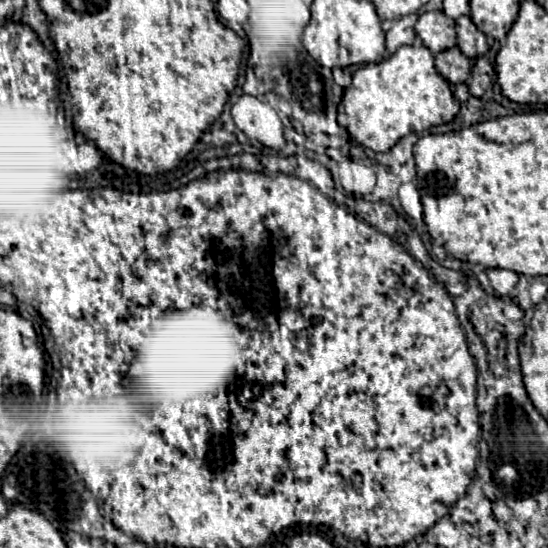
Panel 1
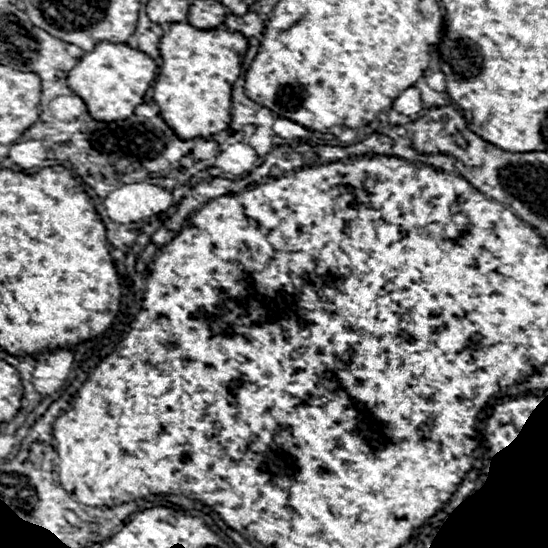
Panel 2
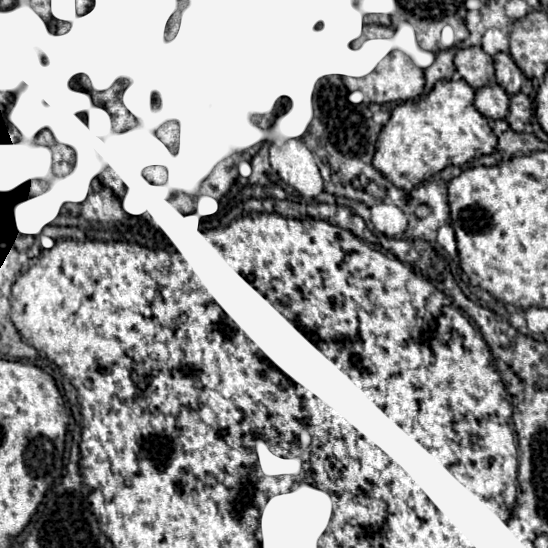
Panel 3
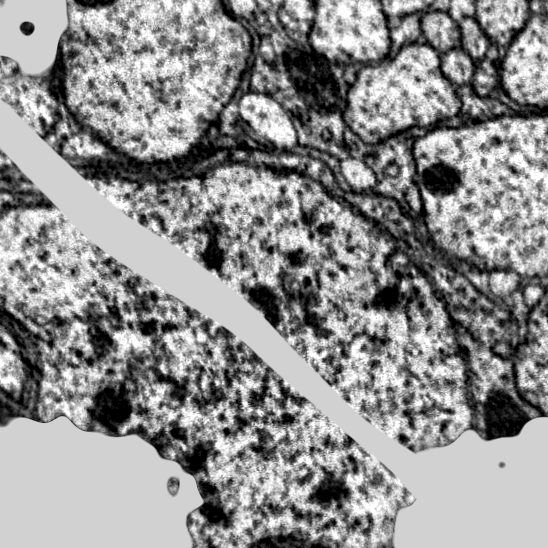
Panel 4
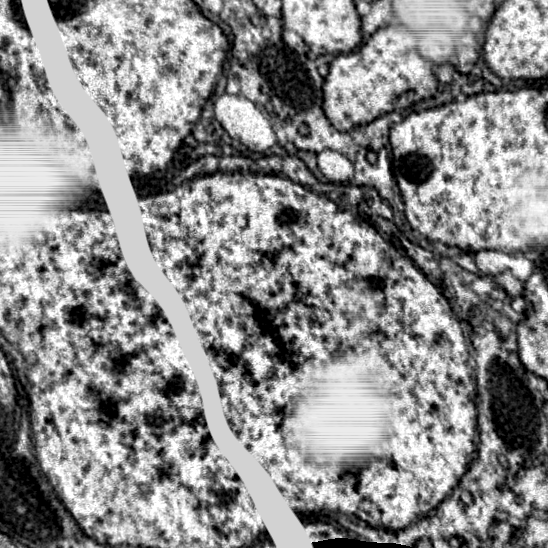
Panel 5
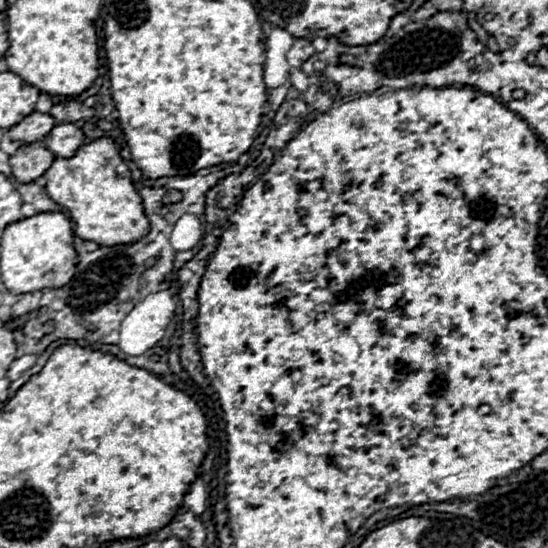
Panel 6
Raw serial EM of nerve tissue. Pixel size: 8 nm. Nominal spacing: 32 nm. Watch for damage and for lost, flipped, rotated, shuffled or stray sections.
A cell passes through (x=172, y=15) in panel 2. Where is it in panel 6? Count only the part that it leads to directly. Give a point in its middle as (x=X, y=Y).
(x=30, y=161)

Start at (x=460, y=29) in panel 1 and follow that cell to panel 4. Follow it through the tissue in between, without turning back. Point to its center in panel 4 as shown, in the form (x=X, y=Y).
(x=472, y=38)

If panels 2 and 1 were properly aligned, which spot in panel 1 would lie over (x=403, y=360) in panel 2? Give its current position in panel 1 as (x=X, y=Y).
(x=294, y=431)

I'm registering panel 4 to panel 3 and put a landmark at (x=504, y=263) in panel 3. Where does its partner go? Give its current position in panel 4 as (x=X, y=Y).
(x=470, y=221)

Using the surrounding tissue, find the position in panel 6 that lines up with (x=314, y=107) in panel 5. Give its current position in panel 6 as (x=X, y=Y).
(x=128, y=255)

